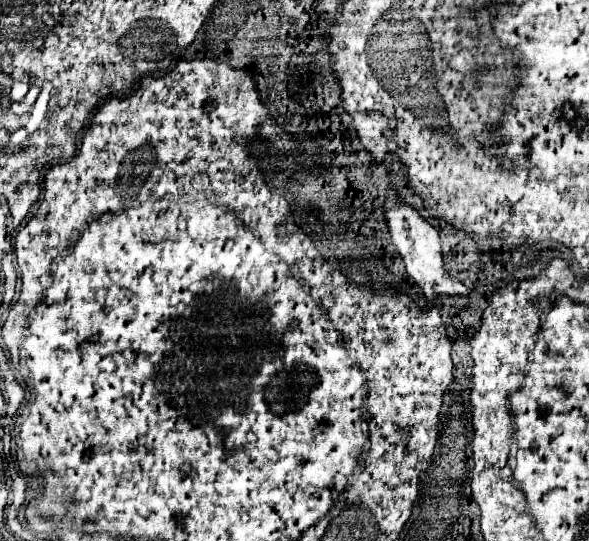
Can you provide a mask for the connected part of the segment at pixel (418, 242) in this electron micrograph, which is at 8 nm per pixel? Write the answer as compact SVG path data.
M390 184L388 194L386 194L386 200L384 200L384 220L388 224L392 242L398 248L398 252L400 252L404 264L406 264L408 276L422 288L422 292L426 294L428 300L432 300L436 296L442 296L442 294L450 294L450 296L456 296L456 294L464 294L466 296L468 294L468 290L464 288L464 284L458 282L458 280L452 280L444 272L444 268L442 268L442 250L440 250L438 230L432 228L418 214L418 210L414 206L406 204L404 200L400 200L394 184Z

